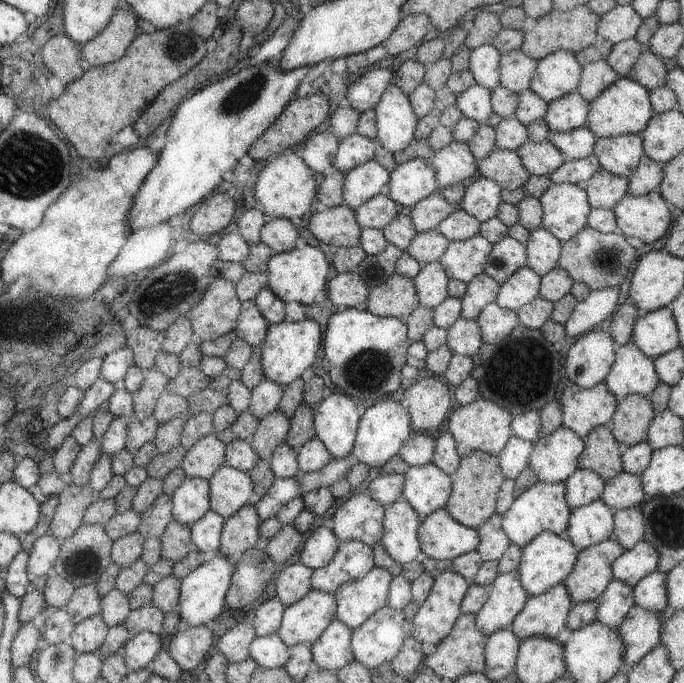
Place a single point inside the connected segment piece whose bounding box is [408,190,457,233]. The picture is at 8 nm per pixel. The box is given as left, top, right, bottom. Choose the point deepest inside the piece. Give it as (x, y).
(429, 211)

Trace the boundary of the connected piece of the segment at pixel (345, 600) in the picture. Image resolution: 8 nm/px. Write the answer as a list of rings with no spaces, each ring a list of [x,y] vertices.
[[[373,566],[365,576],[341,583],[333,592],[336,604],[334,618],[351,630],[363,624],[371,614],[386,604],[386,596],[392,577],[392,574],[384,568]]]

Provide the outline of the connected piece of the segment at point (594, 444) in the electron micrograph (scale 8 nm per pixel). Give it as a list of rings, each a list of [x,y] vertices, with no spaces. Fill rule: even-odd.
[[[601,425],[584,436],[583,450],[576,463],[579,469],[593,471],[608,481],[622,471],[620,458],[626,448],[610,435],[607,426]]]

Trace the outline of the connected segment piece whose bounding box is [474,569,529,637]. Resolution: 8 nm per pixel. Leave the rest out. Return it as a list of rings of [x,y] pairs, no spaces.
[[[516,569],[506,573],[499,573],[488,588],[488,597],[483,606],[474,614],[475,628],[488,637],[492,632],[505,628],[515,618],[515,615],[521,610],[521,607],[527,602],[528,594],[523,590]]]

